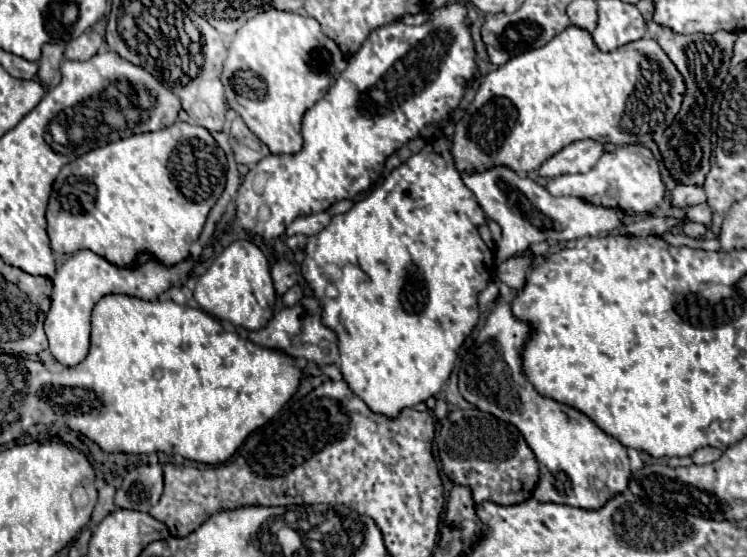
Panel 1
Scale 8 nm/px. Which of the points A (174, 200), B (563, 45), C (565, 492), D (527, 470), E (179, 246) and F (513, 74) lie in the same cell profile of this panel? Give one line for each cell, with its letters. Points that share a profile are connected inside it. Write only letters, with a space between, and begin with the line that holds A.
A E
B F
C
D

